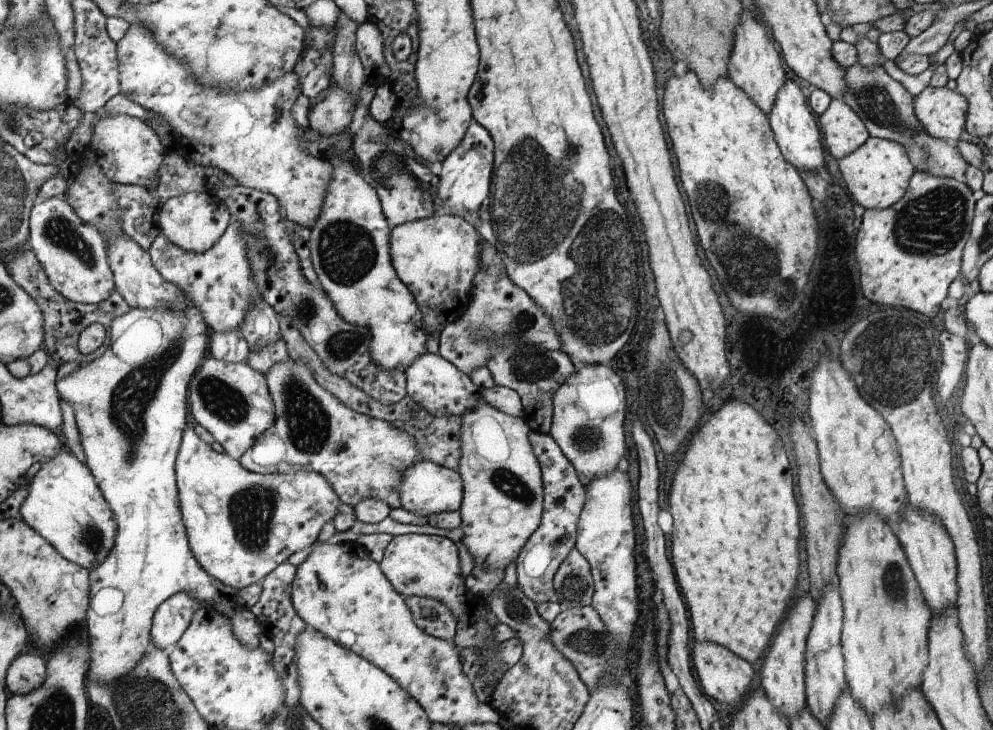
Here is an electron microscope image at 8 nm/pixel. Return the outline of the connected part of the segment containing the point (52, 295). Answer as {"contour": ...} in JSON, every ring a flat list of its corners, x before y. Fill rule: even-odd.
{"contour":[[22,248,20,251,4,254,2,257,4,260,7,260,8,270,12,273,12,276,15,276,15,280,29,295,35,298,44,312,44,318,47,322,47,342,44,343,44,349,49,356,49,360,52,361,52,364,58,370,60,366,66,364,66,362,72,362,72,360,78,362,78,364,83,367,90,364,99,356,102,356,111,343,110,330,112,321,116,317,129,313,132,310,131,306,120,296,118,291,112,291,111,295,106,300,98,304,89,305,86,303,70,302,50,284,43,266,38,262,36,255,30,248],[94,322,103,324,105,328,105,339,102,345,93,353,83,355,78,351,78,337,84,328,88,328,88,326,94,324]]}

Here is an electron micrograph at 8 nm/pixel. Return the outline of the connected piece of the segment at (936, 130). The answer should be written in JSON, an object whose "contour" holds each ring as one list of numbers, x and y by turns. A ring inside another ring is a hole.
{"contour":[[928,85,913,97,915,115,931,137,960,140,968,108,966,98,946,86]]}

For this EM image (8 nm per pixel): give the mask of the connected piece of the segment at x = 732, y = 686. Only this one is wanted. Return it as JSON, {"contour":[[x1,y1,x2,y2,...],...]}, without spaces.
{"contour":[[694,642,692,644,692,656,694,656,694,646,696,646,696,658,692,658,696,676,698,676,699,686,710,698,716,698,720,702,726,702,732,705,732,702,742,702,746,700,750,684,752,684,752,664,748,664,746,660,742,660,740,656,736,656,734,652,730,652,728,648,714,644,714,642]]}

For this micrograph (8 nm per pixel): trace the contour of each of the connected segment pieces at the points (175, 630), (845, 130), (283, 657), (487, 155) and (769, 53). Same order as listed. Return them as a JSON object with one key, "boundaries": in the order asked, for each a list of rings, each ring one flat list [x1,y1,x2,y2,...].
{"boundaries":[[[181,592,172,595,155,612,154,626,151,627,152,647,170,650,182,638,188,625,198,612,204,607,188,593]],[[832,99,828,108,817,117,828,152,836,160,844,158,864,144,870,136,864,121,840,99]],[[287,562,276,567,270,575,262,580,263,589,261,590,261,595,258,602,250,609,253,615,258,617,259,623,263,625,263,634,268,636,274,643,273,665,284,680,285,704,288,708,291,706,294,708,300,700,301,692,295,645,297,644,298,635,308,627,305,620,297,614,291,601,291,594,288,592,288,588,291,588,291,584,295,579,296,571,297,567]],[[472,121,462,142,443,162,438,172,439,184,435,192,435,214,465,216,476,214,482,202,491,196,494,172,494,141,492,135,478,122]],[[744,11,739,30,735,32,734,50,727,64,727,76,747,92,747,95,769,116,778,98,778,92,786,82,786,72,782,68,780,54,776,52,774,42,768,36,766,26,764,23,757,22,750,11]]]}

